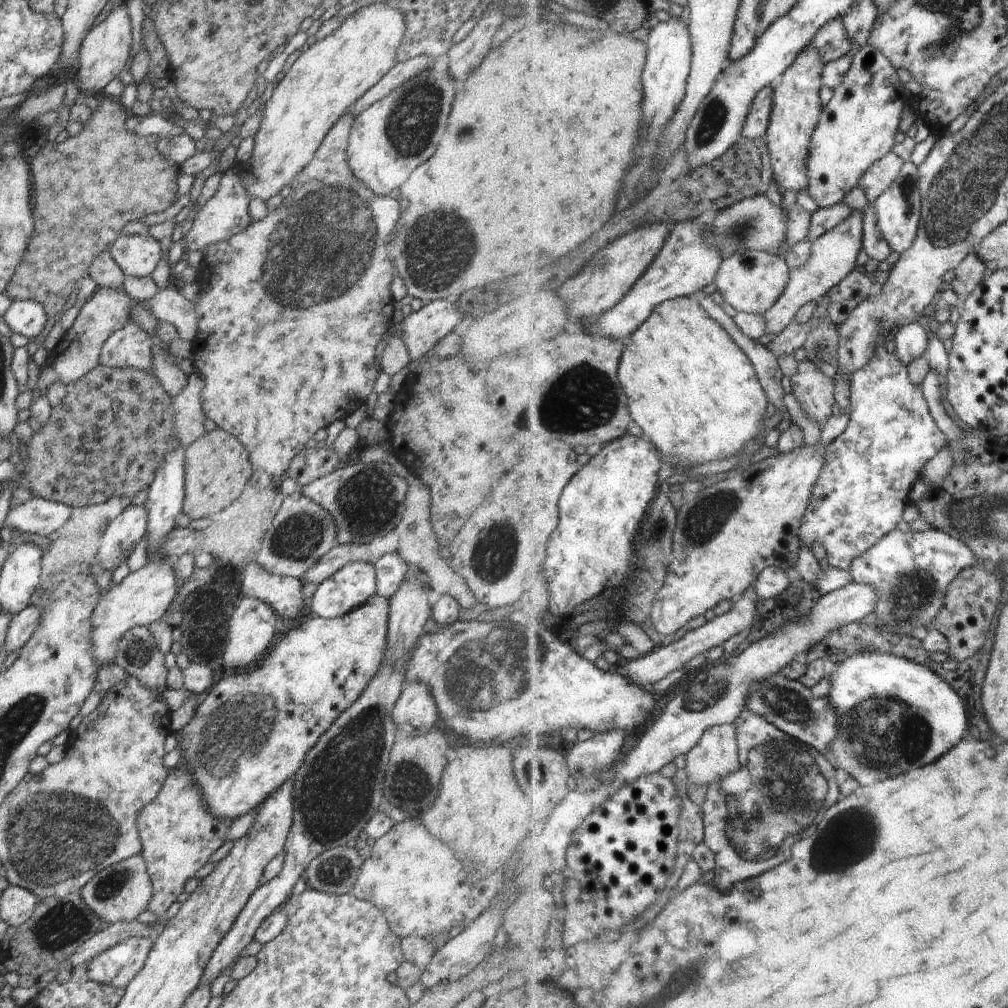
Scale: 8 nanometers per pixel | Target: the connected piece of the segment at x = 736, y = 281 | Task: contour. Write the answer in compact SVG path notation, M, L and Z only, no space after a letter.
M748 251L723 258L718 276L714 280L717 290L739 312L766 314L774 304L785 295L792 278L792 268L789 266L783 252L773 255L766 251Z

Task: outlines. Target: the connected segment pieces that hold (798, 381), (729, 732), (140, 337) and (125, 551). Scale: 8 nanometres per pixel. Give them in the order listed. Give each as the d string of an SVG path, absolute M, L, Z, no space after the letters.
M802 362L798 374L792 378L792 386L803 411L820 427L834 416L832 408L838 404L835 379L826 376L817 364Z
M732 722L732 724L722 724L708 729L704 738L701 738L700 744L687 754L686 769L691 782L698 786L710 787L714 782L744 775L738 740L738 724Z
M127 322L104 342L99 364L110 368L138 368L152 372L152 338L136 322Z
M128 506L110 521L92 565L111 572L126 562L146 533L148 516L142 506Z

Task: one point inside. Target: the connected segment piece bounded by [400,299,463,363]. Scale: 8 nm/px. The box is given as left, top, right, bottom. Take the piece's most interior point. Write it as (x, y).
(421, 330)

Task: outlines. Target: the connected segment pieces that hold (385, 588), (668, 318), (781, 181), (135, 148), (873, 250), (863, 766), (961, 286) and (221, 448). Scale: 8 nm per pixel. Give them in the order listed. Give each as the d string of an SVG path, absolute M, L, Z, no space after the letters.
M397 551L380 556L373 567L377 578L376 594L386 600L390 600L394 596L406 576L406 572L412 570L409 564L406 564L401 556L398 556Z
M682 296L682 298L662 303L654 314L630 337L630 341L627 341L626 345L626 352L622 357L619 368L620 382L626 389L626 394L628 394L633 420L643 430L644 436L650 438L657 446L664 461L666 461L668 456L678 456L678 458L690 460L694 464L708 464L712 460L732 458L732 456L737 455L738 452L749 446L752 440L760 436L764 429L764 422L767 422L766 418L768 418L768 410L770 410L770 397L748 354L742 350L742 347L732 338L732 335L708 314L708 311L700 304L697 297Z
M810 44L806 51L798 56L798 60L776 82L774 94L774 110L771 125L767 134L771 162L773 163L774 179L781 190L802 192L810 184L809 160L813 144L813 136L825 107L822 106L822 86L825 85L825 57L822 52Z
M104 97L99 102L98 110L92 111L80 134L68 137L59 144L49 142L29 160L29 172L34 178L31 189L36 199L32 207L34 232L22 262L8 283L6 293L13 301L33 300L42 304L48 317L62 312L70 294L78 287L78 282L89 276L90 266L96 256L109 252L114 241L122 235L120 230L128 220L136 220L146 214L148 216L144 220L156 219L178 203L176 178L180 164L170 162L157 151L156 142L162 136L140 137L126 132L124 122L130 115L129 109L117 98Z
M873 205L865 210L864 226L864 246L867 254L874 260L878 260L878 262L888 260L892 256L893 247L884 232L882 232L880 224L878 224L878 212L876 212L876 208Z
M863 652L844 660L832 674L830 702L840 718L840 729L832 744L832 759L864 787L896 778L936 763L968 738L970 720L960 694L939 674L909 658L882 652Z
M975 251L962 261L960 267L956 269L956 278L952 282L952 289L959 297L959 306L963 305L970 295L984 282L986 278L986 260Z
M216 428L185 450L185 495L182 512L191 519L206 518L229 507L244 492L252 474L249 454L229 432Z

